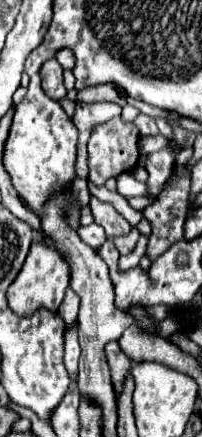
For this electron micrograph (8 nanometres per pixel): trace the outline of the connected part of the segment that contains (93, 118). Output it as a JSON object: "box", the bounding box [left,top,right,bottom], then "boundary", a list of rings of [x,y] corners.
{"box":[74,102,122,178],"boundary":[[[76,102],[74,124],[78,128],[78,158],[76,158],[76,176],[88,178],[88,166],[86,166],[86,142],[90,138],[92,128],[112,120],[114,116],[120,116],[122,108],[118,104],[84,104]]]}

